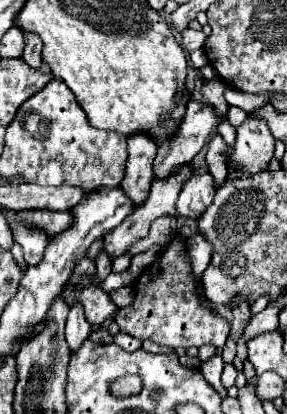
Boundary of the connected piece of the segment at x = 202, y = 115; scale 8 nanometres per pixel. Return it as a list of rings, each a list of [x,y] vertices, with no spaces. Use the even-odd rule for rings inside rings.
[[[190,100],[176,138],[164,142],[158,148],[158,156],[154,160],[154,176],[168,176],[176,164],[190,162],[202,150],[212,130],[222,120],[226,120],[226,114],[220,114],[210,104]]]

